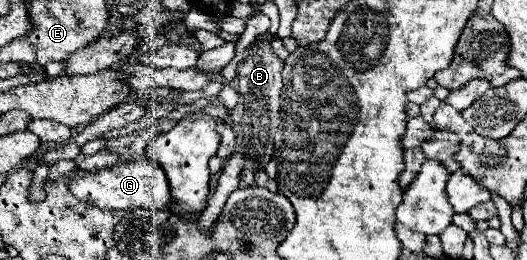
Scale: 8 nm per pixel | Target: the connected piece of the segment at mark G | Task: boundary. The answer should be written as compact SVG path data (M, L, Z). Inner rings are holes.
M142 159L140 163L116 163L112 167L104 167L98 171L84 171L80 175L74 175L68 179L68 189L72 195L80 201L92 203L100 209L166 209L170 207L170 191L168 191L168 179L156 163Z

